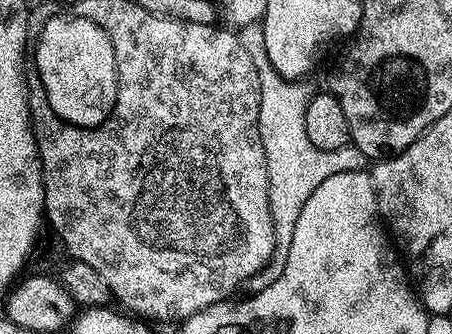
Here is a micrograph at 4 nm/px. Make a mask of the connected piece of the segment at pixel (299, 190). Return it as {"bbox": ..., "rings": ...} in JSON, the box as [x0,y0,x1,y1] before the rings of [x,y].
{"bbox":[244,53,368,293],"rings":[[[268,53],[262,55],[262,63],[256,66],[260,77],[260,117],[258,128],[266,154],[268,169],[268,205],[272,213],[272,229],[274,230],[274,255],[270,262],[257,271],[244,287],[253,293],[268,289],[280,273],[284,273],[284,265],[288,261],[288,251],[292,249],[292,233],[296,229],[296,220],[300,217],[300,209],[304,209],[304,201],[316,193],[316,185],[320,181],[328,181],[328,177],[336,177],[336,173],[361,171],[368,160],[360,149],[354,146],[325,151],[316,149],[312,141],[308,141],[308,133],[304,133],[304,109],[308,105],[312,91],[305,87],[305,82],[285,79],[272,69],[268,61]]]}

